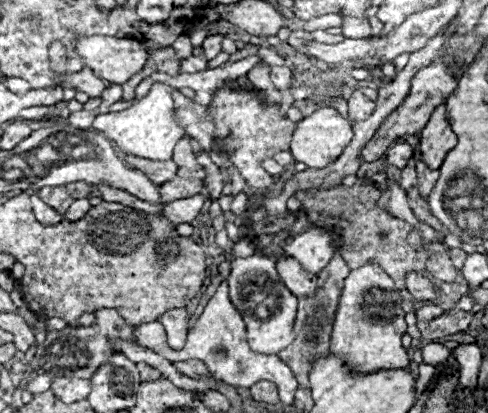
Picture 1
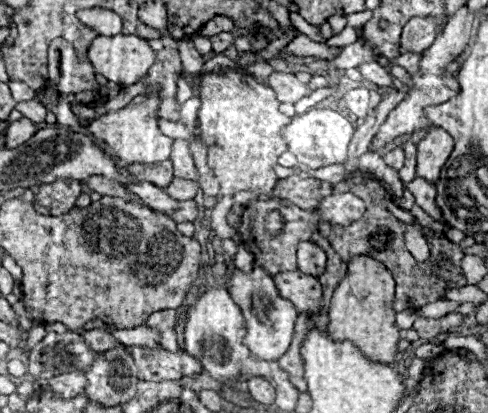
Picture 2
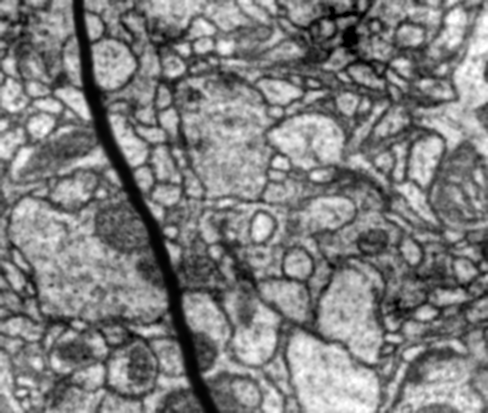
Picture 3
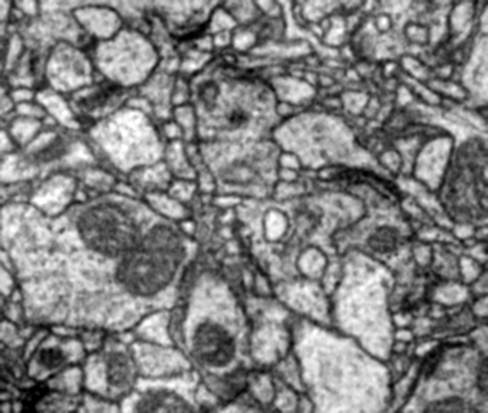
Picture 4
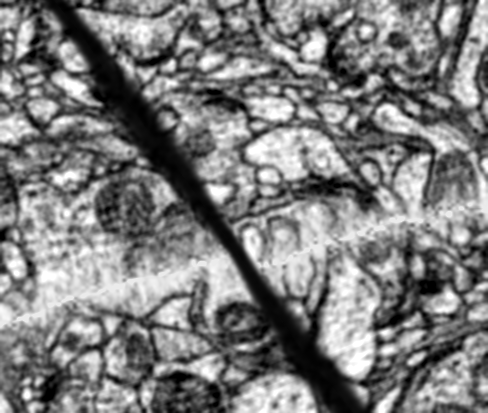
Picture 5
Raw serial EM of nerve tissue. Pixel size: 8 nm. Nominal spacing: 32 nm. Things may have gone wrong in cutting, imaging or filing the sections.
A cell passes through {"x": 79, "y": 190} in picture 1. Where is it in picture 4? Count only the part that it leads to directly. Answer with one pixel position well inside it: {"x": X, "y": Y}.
{"x": 53, "y": 196}

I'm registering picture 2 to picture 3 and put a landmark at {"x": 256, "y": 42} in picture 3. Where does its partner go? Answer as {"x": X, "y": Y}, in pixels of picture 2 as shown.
{"x": 271, "y": 38}

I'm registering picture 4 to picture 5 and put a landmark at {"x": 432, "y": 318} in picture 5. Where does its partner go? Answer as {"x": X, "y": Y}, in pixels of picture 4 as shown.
{"x": 438, "y": 308}

